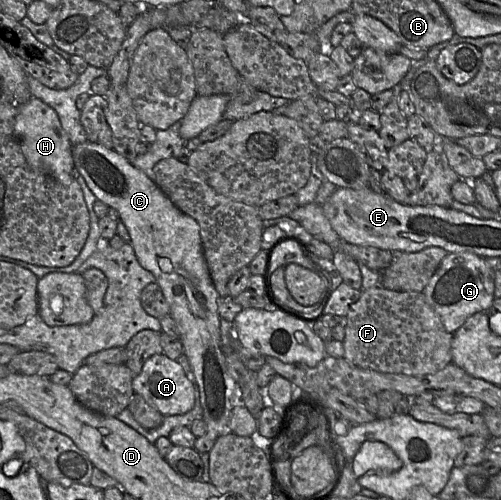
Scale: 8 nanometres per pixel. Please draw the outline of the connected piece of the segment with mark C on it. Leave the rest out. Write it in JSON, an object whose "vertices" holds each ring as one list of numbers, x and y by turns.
{"vertices":[[90,141,72,146,74,169,79,173,97,199,113,208,119,214,120,221,126,226,139,264,155,277,170,307,180,333,180,340,197,382,202,419,207,425,207,433,224,434,228,427,233,409,233,395,236,382,226,367,222,352,221,318,218,313,220,298,204,258,200,227,195,219,181,212,160,190,153,180,136,169,125,157,114,149,108,149]]}

